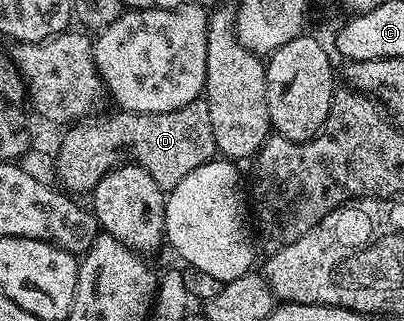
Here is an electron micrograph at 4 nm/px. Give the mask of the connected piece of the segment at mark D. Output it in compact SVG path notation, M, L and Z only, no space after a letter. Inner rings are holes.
M198 100L189 104L184 104L181 110L169 112L155 112L154 114L138 114L116 112L110 118L99 118L94 120L81 120L70 125L69 130L61 138L61 143L55 149L57 182L70 195L82 196L92 192L99 180L107 176L111 170L119 164L132 164L141 166L159 184L162 190L168 192L174 190L183 180L183 176L195 172L203 164L214 161L217 154L215 144L215 132L211 132L211 116L207 112L207 104L204 100Z

